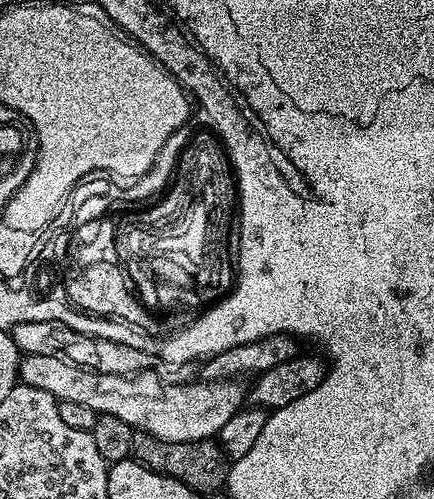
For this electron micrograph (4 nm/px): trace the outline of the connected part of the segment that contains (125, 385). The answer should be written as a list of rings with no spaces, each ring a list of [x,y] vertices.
[[[24,354],[17,367],[20,384],[39,387],[56,397],[58,402],[79,403],[98,415],[115,416],[130,425],[134,431],[150,433],[161,441],[191,443],[216,438],[223,423],[238,413],[247,401],[247,389],[240,380],[207,381],[198,379],[188,385],[170,385],[156,372],[138,373],[132,377],[107,375],[94,369],[85,369],[58,354]]]

